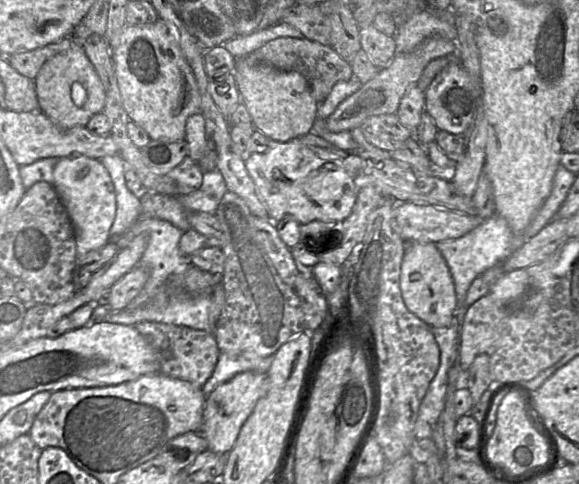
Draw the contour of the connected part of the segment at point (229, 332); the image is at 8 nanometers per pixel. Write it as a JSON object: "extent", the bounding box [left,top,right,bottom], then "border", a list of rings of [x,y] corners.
{"extent":[214,190,305,357],"border":[[[228,190],[215,216],[223,226],[221,250],[225,256],[221,275],[225,303],[214,330],[218,348],[229,357],[273,356],[284,343],[305,330],[300,299],[279,277],[263,246],[256,240],[254,215],[241,197]]]}

